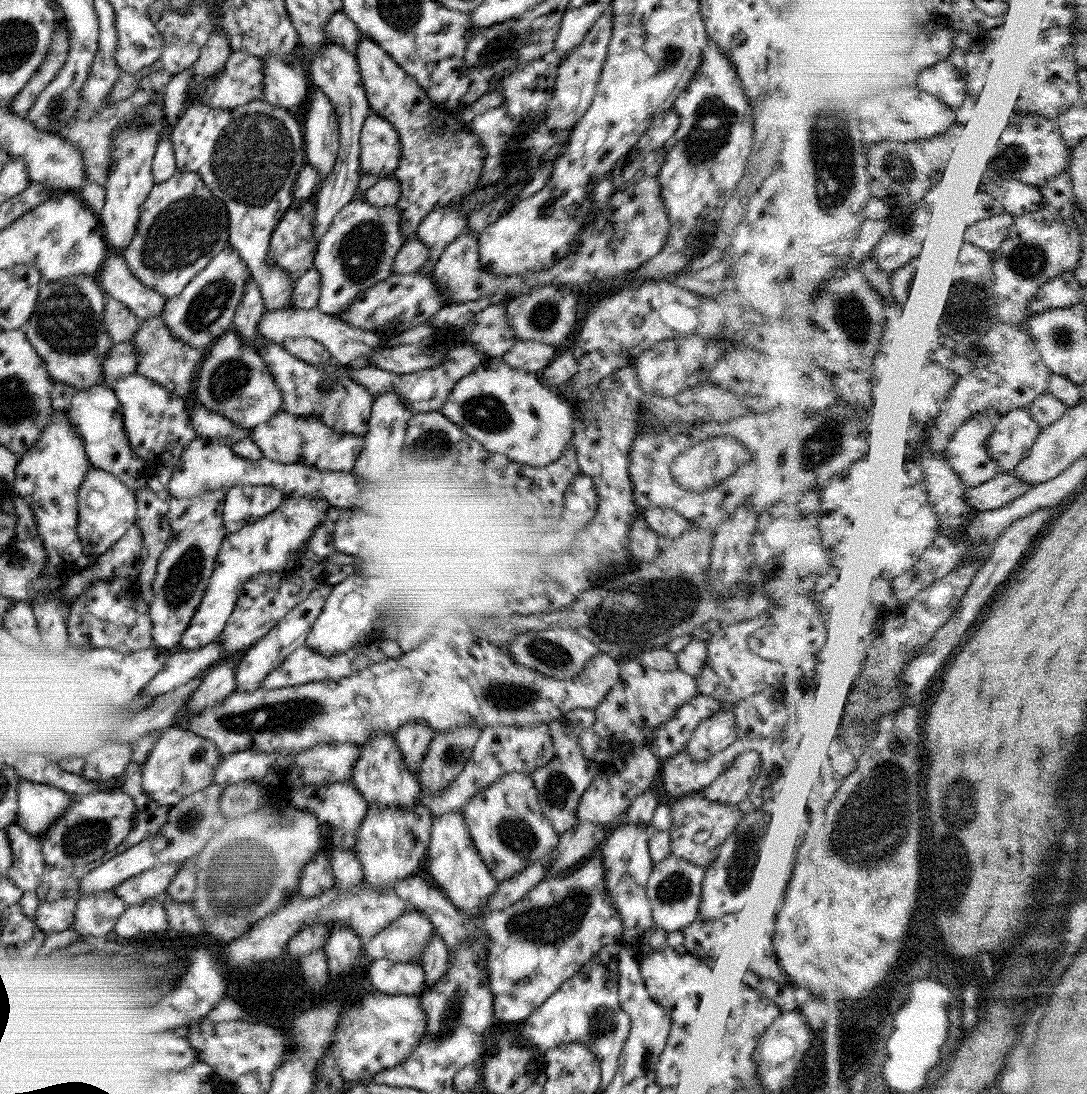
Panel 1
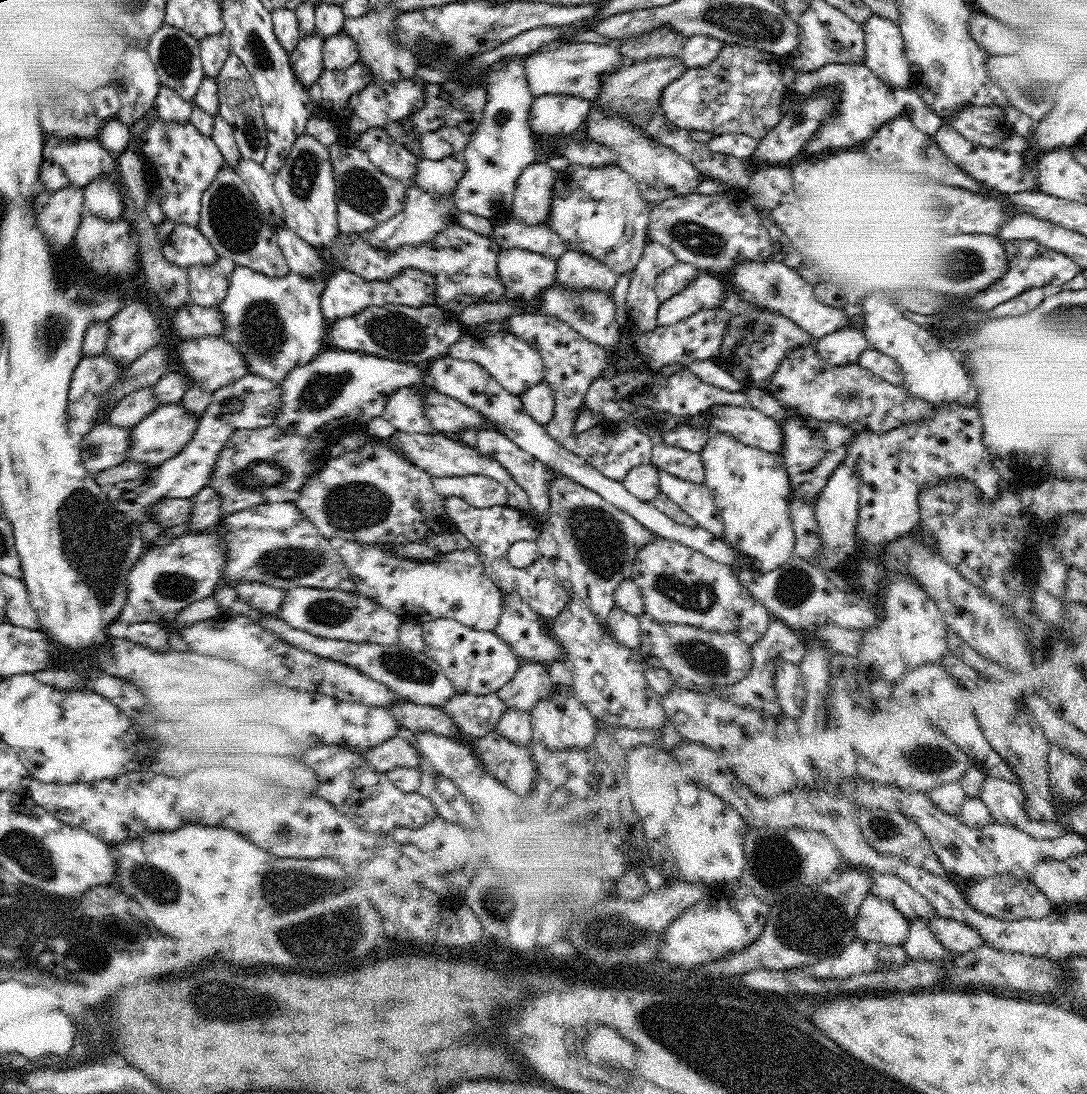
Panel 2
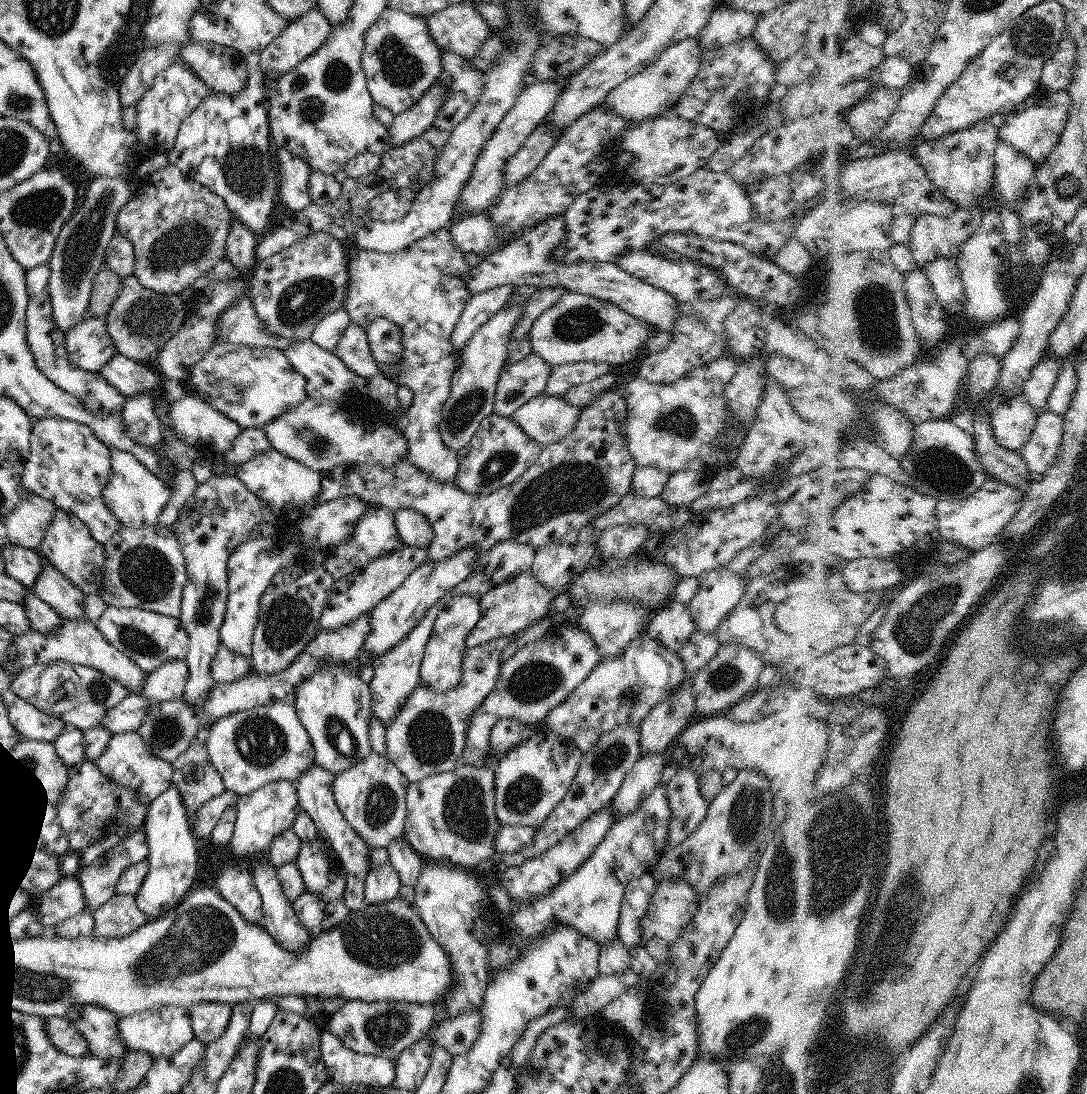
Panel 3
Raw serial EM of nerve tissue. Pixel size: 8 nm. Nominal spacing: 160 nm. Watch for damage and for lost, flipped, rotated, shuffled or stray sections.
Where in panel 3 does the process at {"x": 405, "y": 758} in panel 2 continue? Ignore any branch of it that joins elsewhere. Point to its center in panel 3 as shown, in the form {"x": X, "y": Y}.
{"x": 688, "y": 809}

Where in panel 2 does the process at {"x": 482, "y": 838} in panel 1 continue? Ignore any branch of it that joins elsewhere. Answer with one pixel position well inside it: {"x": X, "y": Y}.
{"x": 274, "y": 549}

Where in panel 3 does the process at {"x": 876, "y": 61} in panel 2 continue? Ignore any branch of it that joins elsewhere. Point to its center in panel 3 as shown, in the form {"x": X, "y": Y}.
{"x": 224, "y": 70}

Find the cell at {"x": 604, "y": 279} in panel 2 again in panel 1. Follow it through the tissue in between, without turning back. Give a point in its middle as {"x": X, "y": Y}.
{"x": 287, "y": 439}

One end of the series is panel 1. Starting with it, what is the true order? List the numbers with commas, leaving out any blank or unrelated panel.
1, 3, 2

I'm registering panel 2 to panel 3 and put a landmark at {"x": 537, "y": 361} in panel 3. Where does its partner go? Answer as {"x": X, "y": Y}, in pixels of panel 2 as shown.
{"x": 700, "y": 465}

